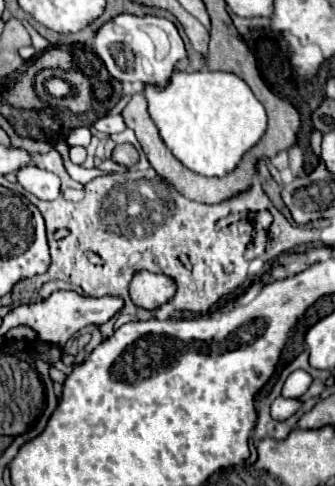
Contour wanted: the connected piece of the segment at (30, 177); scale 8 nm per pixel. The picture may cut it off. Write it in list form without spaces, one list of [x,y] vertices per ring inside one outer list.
[[[36,165],[32,167],[24,167],[24,171],[18,171],[18,181],[20,185],[34,193],[38,199],[44,201],[54,201],[58,197],[58,189],[60,189],[60,177],[46,171],[46,169],[38,169]]]

